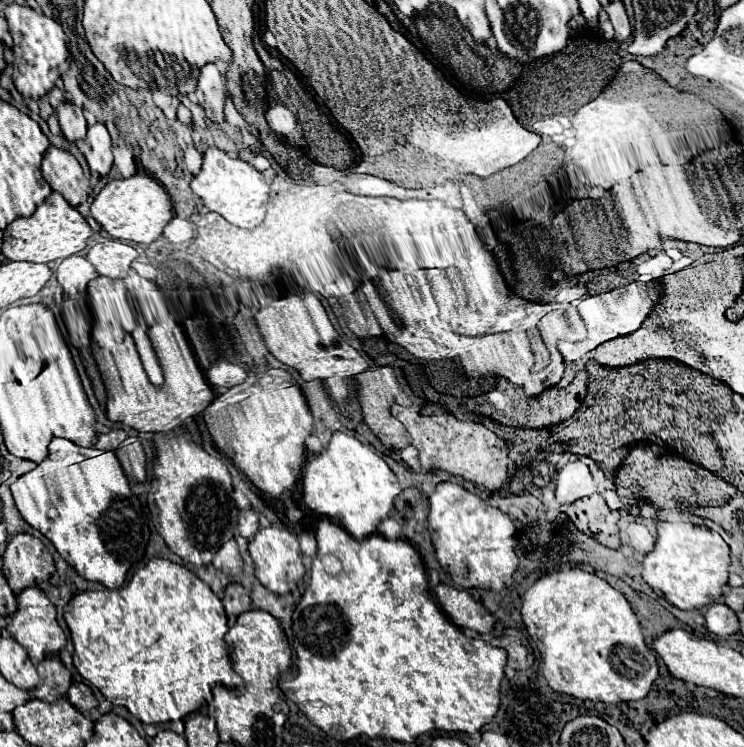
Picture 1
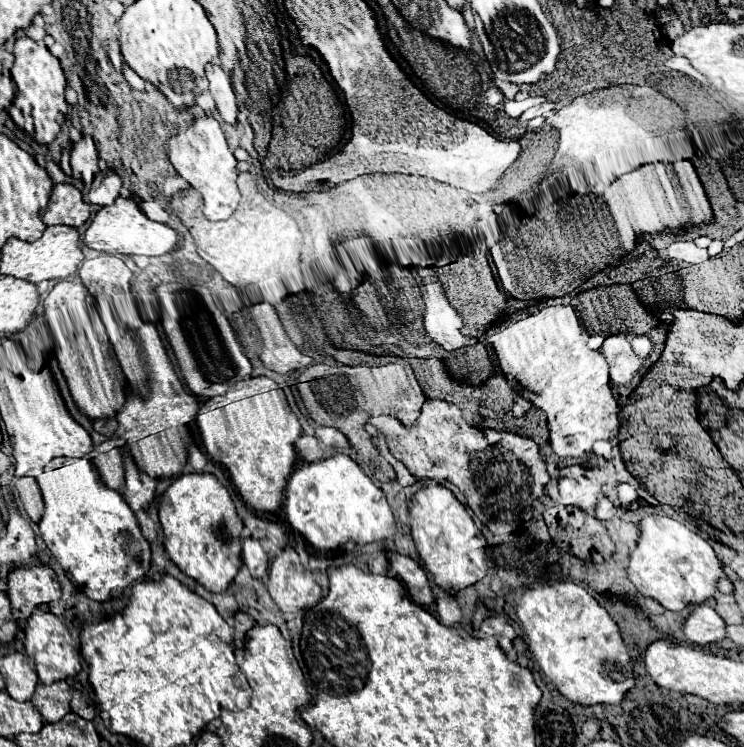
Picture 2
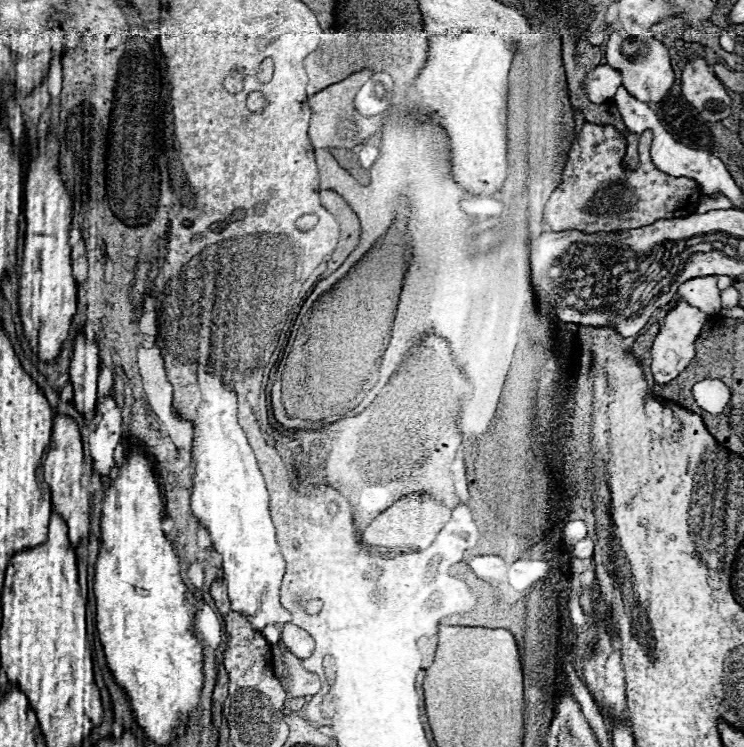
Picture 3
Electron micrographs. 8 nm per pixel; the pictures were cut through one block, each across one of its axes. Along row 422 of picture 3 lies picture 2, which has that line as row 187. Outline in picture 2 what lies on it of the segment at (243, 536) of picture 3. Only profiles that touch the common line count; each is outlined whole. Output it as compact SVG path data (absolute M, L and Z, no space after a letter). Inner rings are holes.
M212 116L196 118L192 126L168 140L168 156L176 172L204 196L204 216L212 222L228 220L240 202L240 190L236 184L238 170L236 158L228 148L220 124Z

